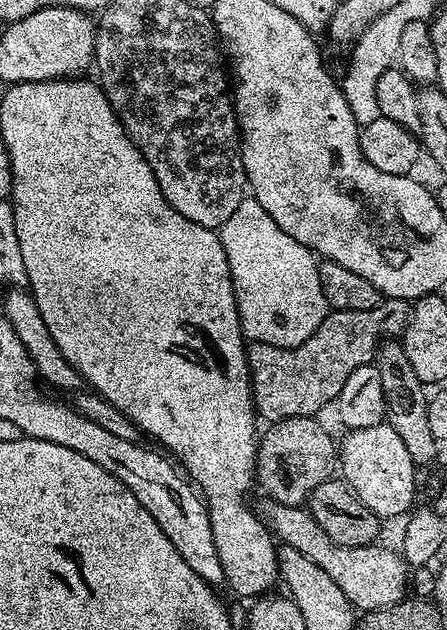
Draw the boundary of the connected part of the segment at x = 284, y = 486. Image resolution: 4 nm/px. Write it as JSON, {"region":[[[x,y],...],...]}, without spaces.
{"region":[[[316,417],[282,419],[271,422],[267,428],[259,434],[256,446],[255,484],[264,488],[263,496],[278,503],[303,506],[314,487],[326,483],[337,472],[337,442],[332,442],[327,427]]]}

